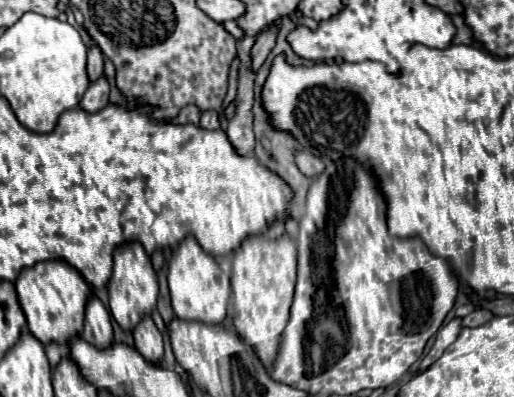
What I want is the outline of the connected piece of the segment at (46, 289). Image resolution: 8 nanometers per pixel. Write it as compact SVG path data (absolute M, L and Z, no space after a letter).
M48 260L38 262L32 268L24 268L20 278L16 280L16 292L26 314L28 328L42 344L66 344L76 334L80 334L80 328L84 324L84 306L90 300L92 290L84 276L68 262Z

